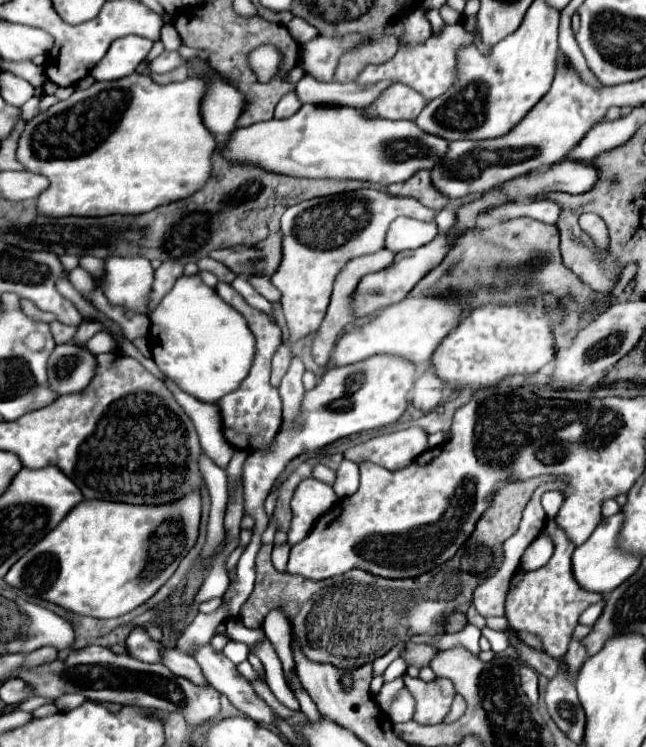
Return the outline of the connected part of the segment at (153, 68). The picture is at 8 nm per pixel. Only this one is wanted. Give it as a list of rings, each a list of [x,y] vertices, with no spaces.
[[[163,51],[157,59],[151,61],[149,65],[149,73],[167,73],[171,69],[175,69],[177,65],[185,63],[185,59],[181,59],[177,53],[171,53],[171,51]]]

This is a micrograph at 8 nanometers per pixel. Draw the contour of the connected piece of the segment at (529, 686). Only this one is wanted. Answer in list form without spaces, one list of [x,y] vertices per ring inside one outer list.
[[[521,667],[521,687],[527,693],[531,703],[537,703],[539,691],[537,691],[537,673],[529,667]]]

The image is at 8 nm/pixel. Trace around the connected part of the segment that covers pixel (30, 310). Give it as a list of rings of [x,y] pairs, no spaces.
[[[23,299],[21,301],[21,311],[27,315],[27,317],[35,317],[35,319],[39,319],[39,321],[45,321],[45,323],[51,323],[53,319],[55,319],[55,315],[53,313],[45,313],[45,311],[41,311],[35,303],[31,303],[31,301],[27,301],[27,299]]]

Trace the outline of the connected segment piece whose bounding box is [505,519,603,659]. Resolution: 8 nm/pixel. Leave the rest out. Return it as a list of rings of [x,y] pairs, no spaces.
[[[547,519],[545,533],[553,537],[554,552],[547,565],[535,571],[525,571],[521,581],[517,581],[505,599],[505,617],[515,631],[527,631],[541,639],[541,647],[547,655],[561,659],[571,641],[571,633],[577,625],[577,617],[589,607],[603,601],[601,593],[583,593],[572,573],[571,558],[575,545],[567,533],[557,525],[557,521]]]

